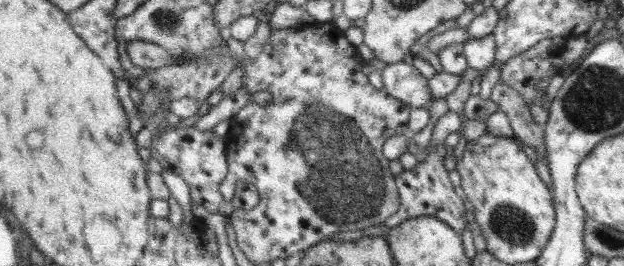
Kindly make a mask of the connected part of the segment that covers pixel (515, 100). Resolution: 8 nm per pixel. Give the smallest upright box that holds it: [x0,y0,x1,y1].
[489,81,547,162]

